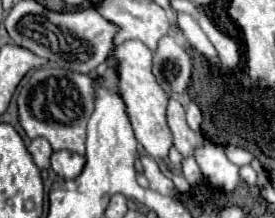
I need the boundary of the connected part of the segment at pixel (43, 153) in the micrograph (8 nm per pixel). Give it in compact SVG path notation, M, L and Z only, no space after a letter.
M35 138L29 144L29 152L37 164L37 168L49 168L49 156L51 156L51 144L45 138Z

